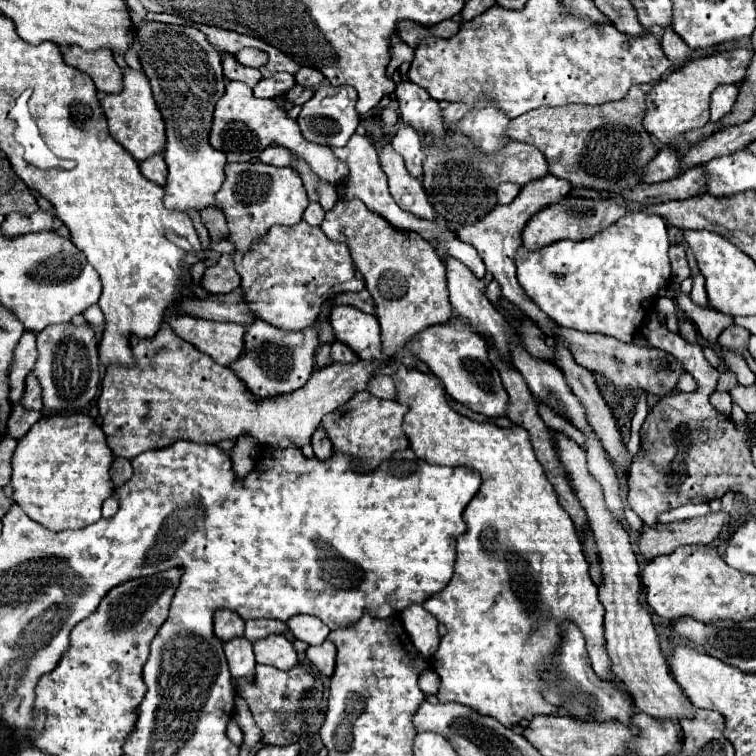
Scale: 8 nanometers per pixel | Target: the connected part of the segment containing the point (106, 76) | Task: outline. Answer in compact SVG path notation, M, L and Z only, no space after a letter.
M65 46L63 60L69 66L75 66L81 72L89 74L99 92L105 92L105 94L121 92L123 76L121 76L121 68L115 64L111 56L111 50L99 48L95 52L87 52L81 46Z

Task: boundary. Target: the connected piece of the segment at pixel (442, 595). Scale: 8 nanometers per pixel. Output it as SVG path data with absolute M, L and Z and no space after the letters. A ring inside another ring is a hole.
M401 364L397 400L409 404L403 432L409 438L411 450L421 460L451 468L469 466L483 478L483 488L463 512L467 530L457 536L455 574L445 590L423 602L423 608L447 628L437 652L431 656L431 664L441 678L441 688L437 692L439 702L465 702L465 706L494 717L507 728L518 725L524 718L531 721L537 715L555 714L557 706L543 698L541 672L557 668L555 656L559 654L565 622L573 622L583 632L595 674L601 680L613 680L603 636L605 610L597 598L597 586L589 576L589 564L583 556L571 516L559 506L559 498L555 498L555 490L547 480L541 462L535 458L527 430L519 426L503 428L493 422L477 422L455 412L439 378L419 370L407 370ZM531 554L541 556L539 570L533 570Z

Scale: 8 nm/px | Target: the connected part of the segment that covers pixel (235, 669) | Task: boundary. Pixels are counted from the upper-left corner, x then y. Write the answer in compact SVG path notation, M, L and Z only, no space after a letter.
M235 638L227 644L223 644L227 662L229 662L229 672L233 680L253 680L255 672L255 656L253 656L253 644L247 638Z

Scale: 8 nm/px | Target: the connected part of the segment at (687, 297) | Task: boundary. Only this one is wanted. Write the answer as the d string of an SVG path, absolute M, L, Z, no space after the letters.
M673 284L671 288L675 292L675 302L677 302L679 310L683 312L685 318L689 318L695 324L695 328L701 334L703 340L715 344L719 334L727 326L733 324L733 316L727 316L727 314L723 314L723 312L719 312L719 310L715 310L711 306L699 306L699 304L695 304L691 300L691 294L685 294L679 284Z

